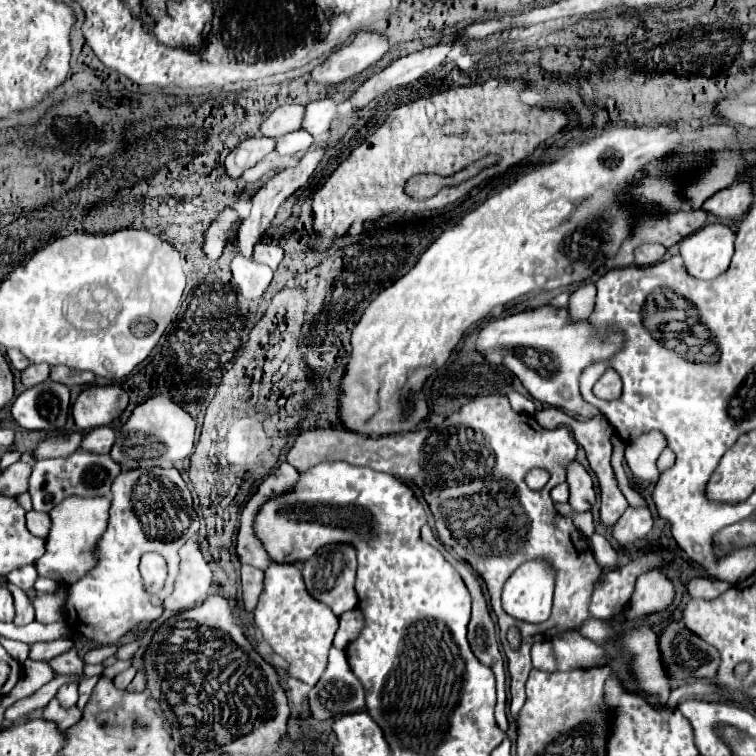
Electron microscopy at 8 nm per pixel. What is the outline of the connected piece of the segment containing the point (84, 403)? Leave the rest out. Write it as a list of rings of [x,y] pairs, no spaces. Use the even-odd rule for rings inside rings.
[[[90,386],[76,398],[72,406],[72,416],[80,430],[92,430],[120,418],[126,406],[128,394],[122,386]]]

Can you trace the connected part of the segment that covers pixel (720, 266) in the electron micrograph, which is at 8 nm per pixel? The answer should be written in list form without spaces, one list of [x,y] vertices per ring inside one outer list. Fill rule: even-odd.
[[[706,224],[680,242],[688,274],[700,280],[714,280],[724,274],[734,254],[734,232],[726,224]]]

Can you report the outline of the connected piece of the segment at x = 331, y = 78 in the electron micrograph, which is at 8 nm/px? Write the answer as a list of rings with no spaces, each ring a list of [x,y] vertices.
[[[360,30],[356,32],[352,44],[340,46],[322,64],[312,70],[312,78],[318,84],[338,84],[344,82],[368,66],[376,64],[390,50],[390,40],[380,32]]]

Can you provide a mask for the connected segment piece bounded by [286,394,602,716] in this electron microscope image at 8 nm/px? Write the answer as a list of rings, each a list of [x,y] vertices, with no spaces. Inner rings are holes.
[[[494,394],[494,396],[482,396],[474,398],[468,404],[464,404],[458,412],[448,416],[448,420],[442,426],[436,428],[422,428],[414,432],[404,432],[404,434],[392,434],[392,436],[380,436],[380,438],[364,438],[358,434],[342,432],[338,428],[308,428],[302,430],[292,448],[286,454],[286,462],[292,464],[298,472],[306,472],[308,468],[328,462],[328,460],[344,460],[354,466],[370,466],[372,470],[392,474],[400,480],[414,482],[416,486],[422,488],[424,498],[430,506],[430,512],[434,516],[434,526],[438,532],[438,538],[444,546],[450,546],[460,558],[464,558],[474,572],[484,580],[488,594],[490,594],[490,604],[492,610],[498,618],[498,627],[500,629],[500,641],[504,654],[508,658],[508,672],[510,672],[510,712],[516,716],[520,708],[526,702],[526,692],[524,684],[530,674],[530,648],[536,642],[552,640],[554,636],[568,632],[568,630],[580,630],[580,626],[590,618],[590,598],[594,584],[602,576],[602,566],[592,556],[592,550],[588,550],[588,540],[576,530],[574,526],[574,540],[572,540],[572,520],[564,518],[558,514],[556,504],[550,498],[550,488],[556,484],[564,482],[564,462],[576,458],[578,444],[572,436],[572,432],[566,426],[548,430],[542,428],[534,416],[528,414],[518,414],[512,410],[508,396]],[[532,468],[544,468],[550,472],[550,480],[542,490],[530,490],[524,482],[524,476]],[[544,558],[550,562],[554,568],[554,608],[552,616],[542,622],[542,624],[530,624],[530,622],[520,622],[512,616],[508,616],[502,610],[500,604],[500,594],[504,588],[506,578],[512,576],[512,572],[524,564],[526,560],[536,560]],[[508,628],[520,628],[522,630],[522,648],[512,650],[506,632]]]

